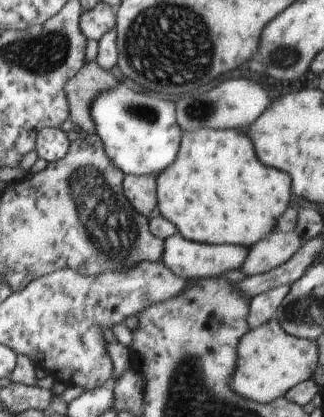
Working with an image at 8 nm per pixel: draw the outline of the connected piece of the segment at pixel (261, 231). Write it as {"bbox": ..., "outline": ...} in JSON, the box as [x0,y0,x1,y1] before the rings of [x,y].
{"bbox":[156,128,291,248],"outline":[[[200,128],[182,133],[175,162],[156,177],[156,197],[161,216],[171,221],[184,239],[203,244],[230,244],[251,248],[275,229],[291,201],[291,177],[283,171],[263,167],[253,151],[253,143],[239,131]]]}

